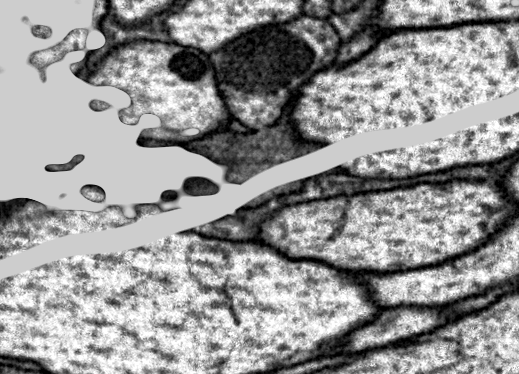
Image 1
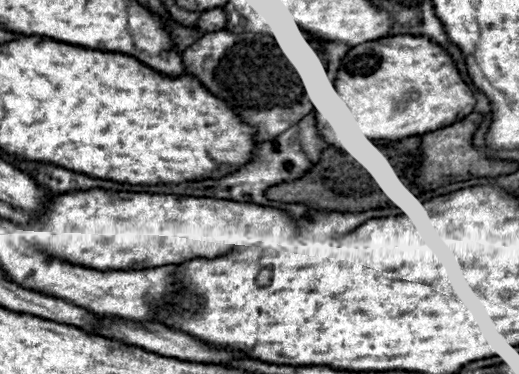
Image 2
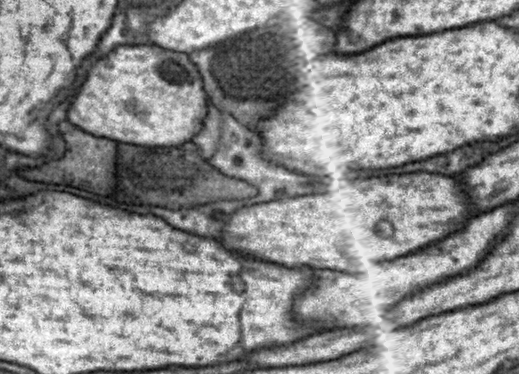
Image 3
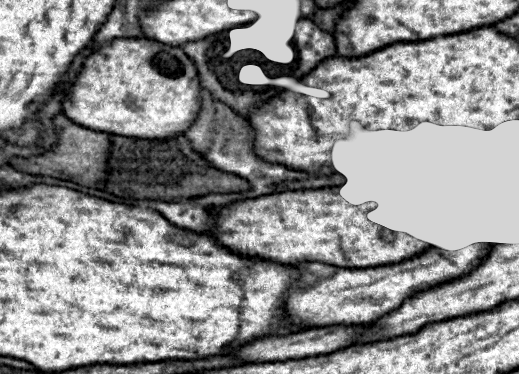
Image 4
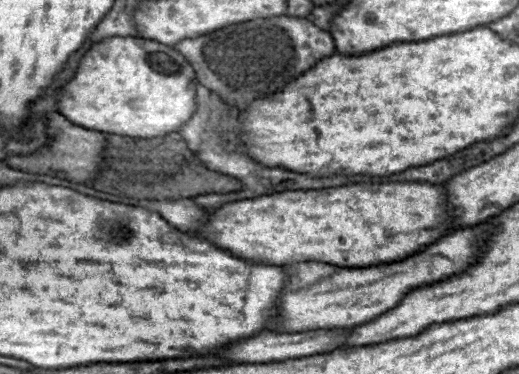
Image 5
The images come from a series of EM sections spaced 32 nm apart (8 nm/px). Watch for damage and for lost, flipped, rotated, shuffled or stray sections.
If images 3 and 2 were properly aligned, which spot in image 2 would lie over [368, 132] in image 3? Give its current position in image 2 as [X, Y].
[149, 151]

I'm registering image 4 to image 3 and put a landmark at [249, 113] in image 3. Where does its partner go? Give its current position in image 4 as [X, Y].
[248, 107]

